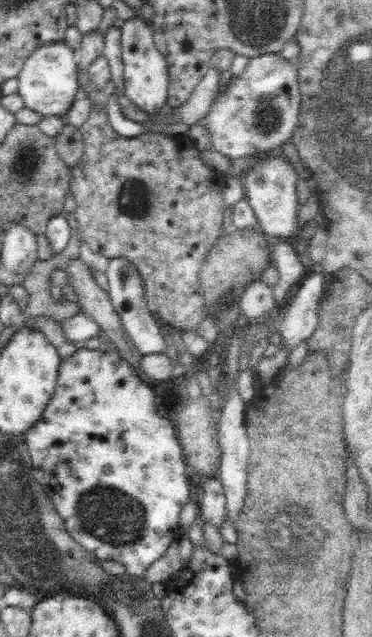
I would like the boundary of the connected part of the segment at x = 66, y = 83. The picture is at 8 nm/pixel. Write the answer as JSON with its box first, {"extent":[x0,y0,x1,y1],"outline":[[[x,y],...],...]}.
{"extent":[18,41,80,117],"outline":[[[66,41],[38,45],[22,66],[18,74],[18,94],[23,98],[26,108],[35,110],[43,116],[66,117],[74,95],[79,91],[80,82],[78,50],[68,46]]]}

